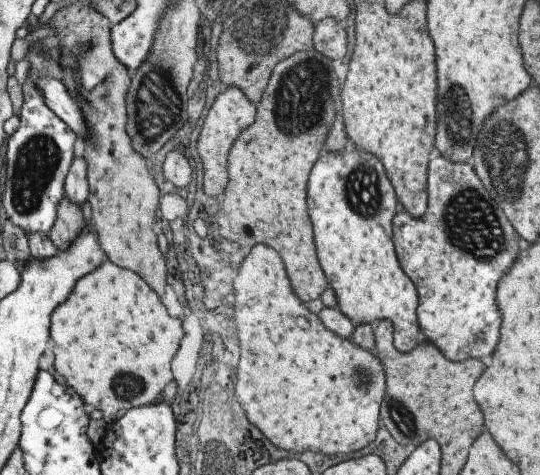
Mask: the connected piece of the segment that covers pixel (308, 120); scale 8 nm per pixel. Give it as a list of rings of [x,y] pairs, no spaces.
[[[313,47],[289,55],[272,68],[262,97],[256,105],[254,121],[246,126],[230,146],[227,155],[227,182],[224,199],[216,214],[217,234],[238,243],[244,249],[264,244],[279,253],[294,295],[300,301],[319,299],[326,289],[327,279],[318,263],[313,231],[306,213],[306,181],[312,165],[318,159],[324,137],[334,121],[341,84],[336,77],[332,60],[320,55]]]

